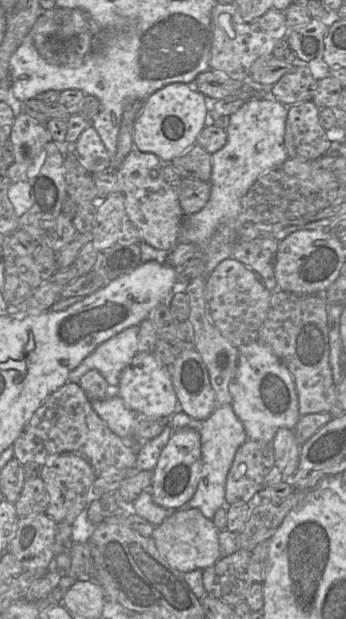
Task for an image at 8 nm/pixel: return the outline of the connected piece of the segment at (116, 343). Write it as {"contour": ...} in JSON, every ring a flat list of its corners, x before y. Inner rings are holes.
{"contour":[[133,325,100,344,69,373,67,381,79,385,81,377,89,370,95,369,103,375,112,389,117,389,123,369,131,363,134,356,138,353,137,336,139,329,139,325]]}

